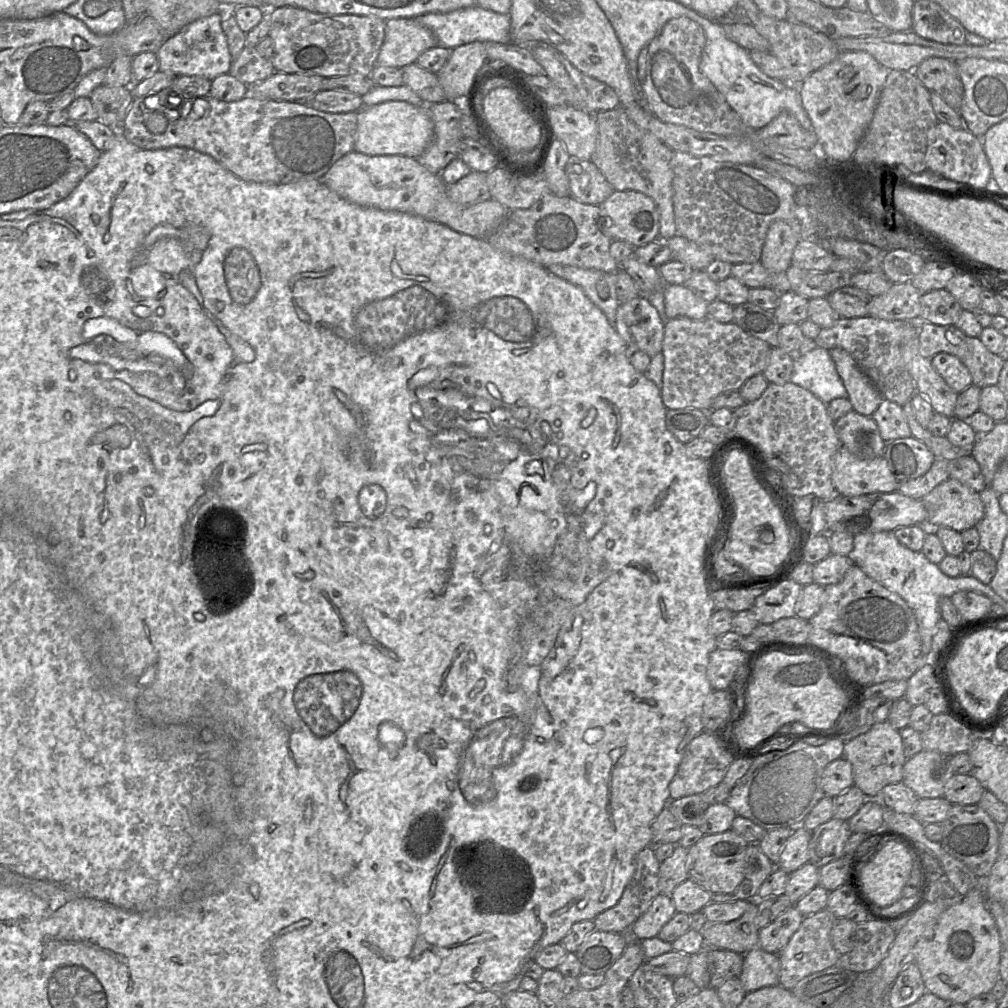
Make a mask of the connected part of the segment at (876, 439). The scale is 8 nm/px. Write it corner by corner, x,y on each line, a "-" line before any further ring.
851,410
835,421
834,428
841,444
856,457
863,460
884,457
886,442
871,417

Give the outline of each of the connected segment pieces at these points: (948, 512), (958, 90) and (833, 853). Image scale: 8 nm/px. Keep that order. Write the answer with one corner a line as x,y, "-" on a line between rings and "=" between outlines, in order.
952,478
936,486
930,493
922,498
922,502
928,512
927,523
920,524
925,528
947,527
958,532
963,532
975,527
985,514
980,493
=
928,58
916,67
914,73
930,92
937,93
955,111
960,110
964,88
955,61
=
833,817
811,833
809,862
818,868
842,857
851,831
848,821

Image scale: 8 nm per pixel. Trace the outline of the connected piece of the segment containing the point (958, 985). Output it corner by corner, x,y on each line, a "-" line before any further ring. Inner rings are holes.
975,887
974,889
970,890
965,896
962,897
962,900
959,903
956,903
945,910
937,920
933,937
927,941
919,941
914,947
914,963
920,970
926,991
936,995
948,1003
966,1004
968,1001
979,996
980,994
990,992
997,980
1001,979
999,975
1000,957
1001,943
999,932
994,918
986,907
986,897
981,887

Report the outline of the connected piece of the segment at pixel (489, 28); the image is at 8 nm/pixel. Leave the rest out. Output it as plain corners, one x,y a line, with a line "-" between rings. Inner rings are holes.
478,6
460,8
446,13
431,12
415,17
416,21
428,28
439,45
453,48
473,41
510,43
511,17

